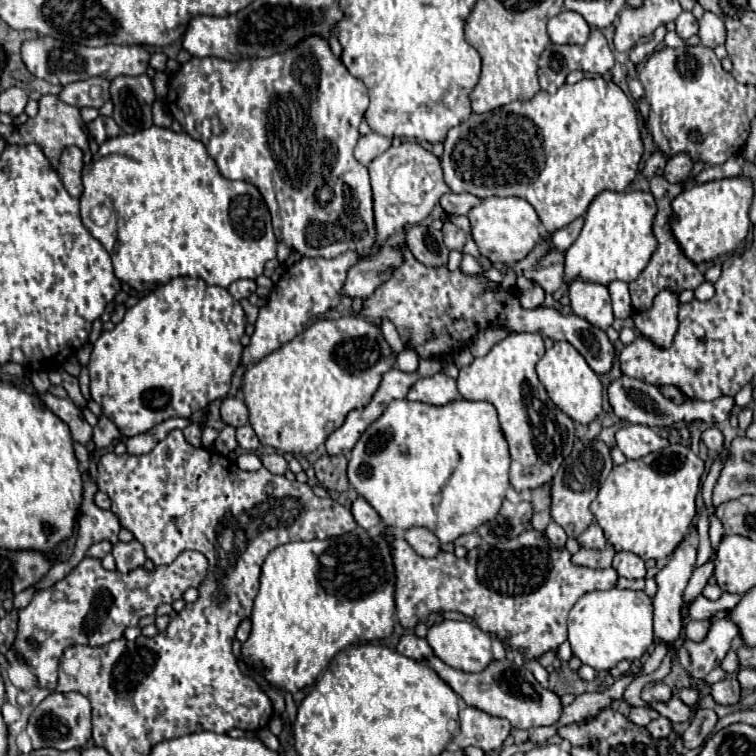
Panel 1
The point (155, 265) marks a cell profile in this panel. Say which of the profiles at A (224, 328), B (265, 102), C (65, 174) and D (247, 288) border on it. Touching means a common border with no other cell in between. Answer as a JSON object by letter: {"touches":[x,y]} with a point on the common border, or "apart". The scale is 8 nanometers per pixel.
{"A":{"touches":[193,277]},"B":{"touches":[236,180]},"C":{"touches":[81,181]},"D":{"touches":[240,278]}}

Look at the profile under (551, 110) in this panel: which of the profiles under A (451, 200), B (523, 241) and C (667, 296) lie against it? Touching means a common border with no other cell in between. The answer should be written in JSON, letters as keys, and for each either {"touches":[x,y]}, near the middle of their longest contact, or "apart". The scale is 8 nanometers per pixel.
{"A":{"touches":[466,192]},"B":{"touches":[524,200]},"C":"apart"}

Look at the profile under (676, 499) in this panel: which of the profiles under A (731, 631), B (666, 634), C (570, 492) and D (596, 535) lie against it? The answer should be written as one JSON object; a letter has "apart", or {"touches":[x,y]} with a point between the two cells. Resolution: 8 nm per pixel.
{"A":"apart","B":{"touches":[678,543]},"C":{"touches":[597,492]},"D":{"touches":[602,531]}}

